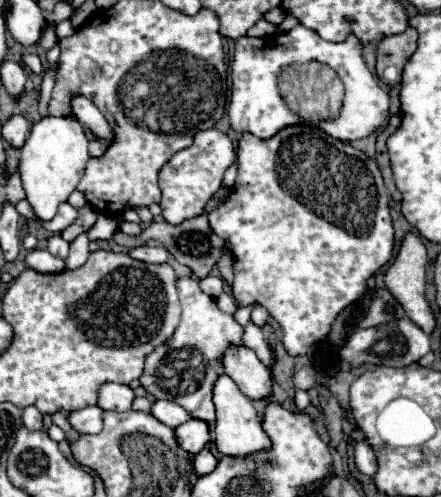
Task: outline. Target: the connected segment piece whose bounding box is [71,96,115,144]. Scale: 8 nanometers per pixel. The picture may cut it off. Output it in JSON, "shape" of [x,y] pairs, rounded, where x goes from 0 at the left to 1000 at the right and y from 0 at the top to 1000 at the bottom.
{"shape":[[[170,193],[166,197],[166,225],[170,225],[170,237],[197,258],[206,262],[206,270],[220,278],[220,282],[234,282],[243,290],[252,290],[252,282],[261,278],[261,270],[252,266],[252,254],[243,249],[238,233],[220,221],[220,213],[188,197],[188,193]]]}

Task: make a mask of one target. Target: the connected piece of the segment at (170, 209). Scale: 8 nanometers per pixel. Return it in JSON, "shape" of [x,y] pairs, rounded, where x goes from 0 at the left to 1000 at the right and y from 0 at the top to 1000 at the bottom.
{"shape":[[[492,258],[460,262],[442,274],[438,290],[401,310],[361,342],[365,378],[365,431],[383,451],[410,451],[424,439],[442,439],[465,423],[469,402],[501,378],[510,342],[533,326],[528,286]]]}

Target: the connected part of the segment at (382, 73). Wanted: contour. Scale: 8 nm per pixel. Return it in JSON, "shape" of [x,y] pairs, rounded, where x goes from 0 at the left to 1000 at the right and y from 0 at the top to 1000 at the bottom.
{"shape":[[[932,52],[909,68],[873,72],[855,89],[855,153],[859,153],[859,161],[882,173],[905,169],[914,133],[937,113],[941,97],[946,97],[946,60]]]}

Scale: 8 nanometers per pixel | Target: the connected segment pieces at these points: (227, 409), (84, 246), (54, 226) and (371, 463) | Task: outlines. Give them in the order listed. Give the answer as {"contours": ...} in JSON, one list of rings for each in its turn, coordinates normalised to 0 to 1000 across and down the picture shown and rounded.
{"contours":[[[[506,753],[488,769],[483,809],[488,809],[488,821],[492,821],[492,845],[488,845],[483,877],[488,877],[492,909],[501,918],[556,922],[556,918],[578,913],[578,909],[592,909],[592,905],[615,905],[615,885],[601,873],[601,865],[592,861],[587,833],[578,829],[569,805],[556,793],[546,793],[546,785],[537,781],[537,773],[519,757]]],[[[184,471],[170,479],[170,487],[161,487],[161,507],[156,519],[147,523],[147,543],[188,535],[197,527],[197,515],[202,515],[202,483],[197,471]]],[[[147,406],[147,410],[134,414],[134,423],[129,423],[129,431],[125,431],[120,443],[98,447],[98,459],[102,459],[102,463],[116,463],[116,467],[125,467],[125,471],[138,471],[152,455],[161,455],[161,451],[170,447],[175,431],[179,431],[179,427],[175,427],[161,410]]],[[[828,889],[805,893],[805,938],[814,942],[819,954],[832,954],[832,958],[846,958],[855,950],[855,922],[837,893]]]]}

